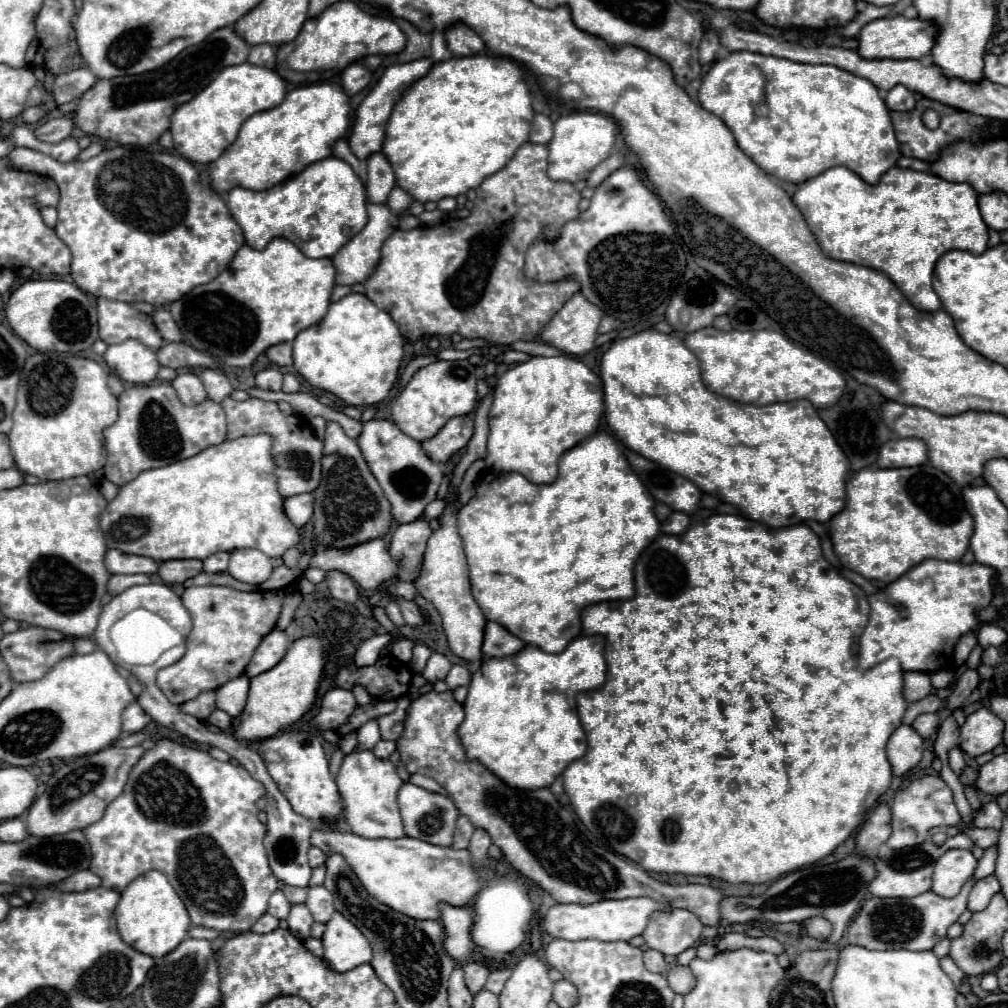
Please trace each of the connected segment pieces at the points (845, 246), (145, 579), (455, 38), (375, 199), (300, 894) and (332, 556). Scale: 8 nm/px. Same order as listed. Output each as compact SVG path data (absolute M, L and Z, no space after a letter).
M839 165L799 183L797 191L793 193L793 203L803 213L827 257L883 271L921 311L941 309L941 301L933 291L931 277L935 261L943 253L951 249L983 253L987 249L987 225L981 219L975 189L969 183L949 183L933 173L893 167L881 177L877 185L869 185L851 169Z
M111 575L107 589L111 595L119 595L125 589L141 583L149 583L149 575Z
M455 23L455 25L447 27L445 39L447 39L447 47L451 49L451 53L455 57L469 57L469 55L481 53L485 49L481 37L465 23Z
M373 153L367 157L367 199L371 203L385 203L391 189L395 187L395 175L391 163L383 153Z
M283 885L281 891L285 893L285 897L289 899L289 903L305 903L307 899L307 891L305 889L299 889L299 887L289 887L289 885Z
M371 539L345 549L321 549L313 555L309 565L323 571L339 569L353 577L355 583L367 591L377 589L381 583L397 577L397 565L391 559L383 539Z

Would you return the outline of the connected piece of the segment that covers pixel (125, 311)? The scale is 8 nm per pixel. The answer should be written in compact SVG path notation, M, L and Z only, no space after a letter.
M97 299L97 315L99 315L99 339L107 345L121 343L125 339L137 339L149 349L157 351L165 341L155 329L153 317L137 311L129 303Z

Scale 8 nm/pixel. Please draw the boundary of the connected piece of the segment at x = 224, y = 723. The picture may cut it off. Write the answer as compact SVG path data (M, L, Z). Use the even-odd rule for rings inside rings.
M213 711L209 717L209 723L217 725L221 731L225 731L227 735L233 735L233 717L229 717L225 711Z

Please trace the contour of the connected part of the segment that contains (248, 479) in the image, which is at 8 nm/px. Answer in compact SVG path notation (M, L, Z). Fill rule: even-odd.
M267 433L239 437L233 441L227 439L219 445L207 447L195 457L141 473L137 479L129 481L119 489L117 497L107 505L101 515L101 529L107 537L107 547L121 549L123 553L153 557L155 561L207 559L217 551L253 547L253 537L255 547L269 557L281 557L287 549L297 547L301 535L283 511L283 497L277 491L271 443L273 439Z

